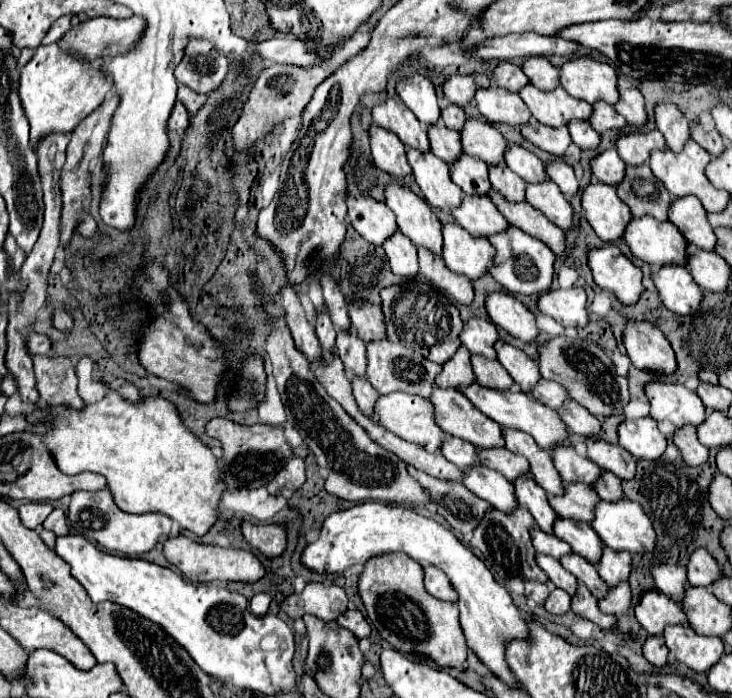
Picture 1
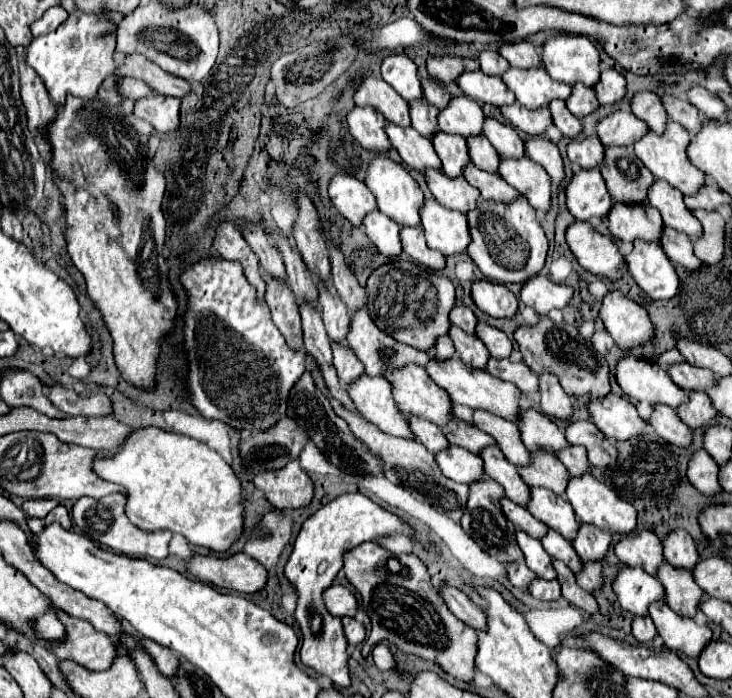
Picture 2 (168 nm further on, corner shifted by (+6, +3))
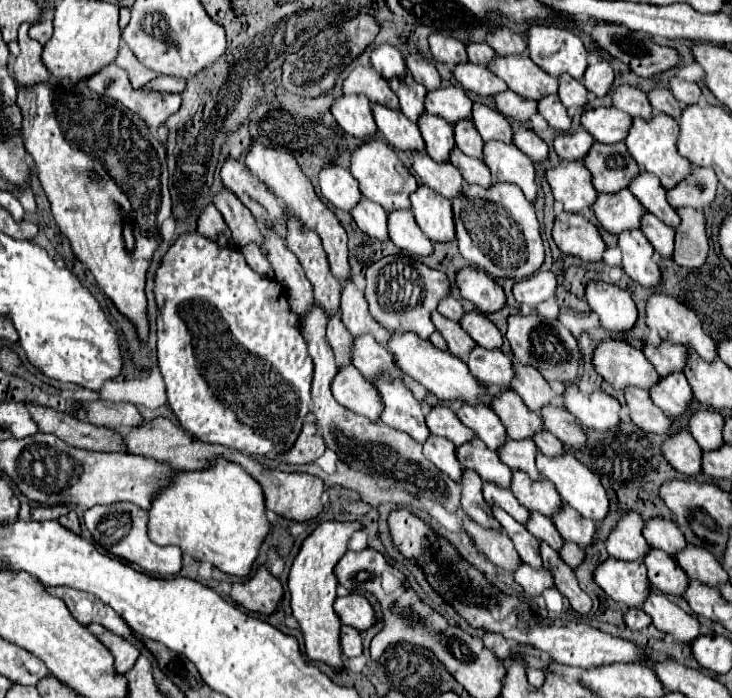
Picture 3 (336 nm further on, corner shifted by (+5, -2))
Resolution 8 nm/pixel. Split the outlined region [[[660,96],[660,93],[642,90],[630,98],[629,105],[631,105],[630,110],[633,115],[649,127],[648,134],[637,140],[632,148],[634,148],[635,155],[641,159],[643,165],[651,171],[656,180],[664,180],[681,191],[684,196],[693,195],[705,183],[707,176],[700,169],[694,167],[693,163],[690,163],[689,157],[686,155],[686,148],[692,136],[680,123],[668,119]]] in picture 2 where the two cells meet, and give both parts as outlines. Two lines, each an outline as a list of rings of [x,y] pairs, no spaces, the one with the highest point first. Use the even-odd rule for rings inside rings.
[[[642,90],[630,98],[629,105],[633,115],[645,122],[649,130],[662,135],[666,129],[668,116],[660,96],[660,93]]]
[[[668,119],[665,132],[662,132],[662,135],[649,130],[648,134],[637,140],[632,148],[634,148],[635,155],[641,159],[643,165],[651,171],[656,180],[664,180],[675,189],[681,191],[684,196],[693,195],[705,183],[707,176],[700,169],[694,167],[686,155],[686,148],[690,139],[692,139],[692,136],[685,127],[680,123],[676,123],[676,121]]]

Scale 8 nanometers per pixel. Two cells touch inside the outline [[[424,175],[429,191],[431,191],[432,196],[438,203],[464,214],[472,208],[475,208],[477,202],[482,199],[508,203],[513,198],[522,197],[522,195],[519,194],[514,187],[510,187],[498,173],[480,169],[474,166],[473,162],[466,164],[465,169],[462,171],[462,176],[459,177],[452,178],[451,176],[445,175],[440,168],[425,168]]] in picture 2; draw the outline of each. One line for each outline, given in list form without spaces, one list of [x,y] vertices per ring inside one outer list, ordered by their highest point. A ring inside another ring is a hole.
[[[473,162],[466,164],[462,171],[462,177],[470,186],[479,190],[482,199],[497,200],[504,203],[510,202],[513,198],[522,197],[514,187],[510,187],[498,173],[485,171],[474,166]]]
[[[425,168],[424,175],[432,196],[449,209],[466,214],[482,200],[479,190],[466,183],[462,176],[452,178],[440,168]]]

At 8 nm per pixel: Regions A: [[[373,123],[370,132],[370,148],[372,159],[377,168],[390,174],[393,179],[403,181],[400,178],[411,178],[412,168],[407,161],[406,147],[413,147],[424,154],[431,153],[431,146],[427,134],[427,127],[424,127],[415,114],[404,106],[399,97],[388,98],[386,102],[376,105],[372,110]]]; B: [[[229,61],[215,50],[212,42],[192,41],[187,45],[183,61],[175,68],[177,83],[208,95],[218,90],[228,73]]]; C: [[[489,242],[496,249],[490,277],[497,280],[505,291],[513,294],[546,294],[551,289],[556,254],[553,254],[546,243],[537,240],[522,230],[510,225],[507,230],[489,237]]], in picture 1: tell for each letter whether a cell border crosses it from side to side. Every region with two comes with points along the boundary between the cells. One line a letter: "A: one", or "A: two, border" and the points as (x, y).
A: two, border (373, 123), (394, 133), (405, 147)
B: one
C: one

